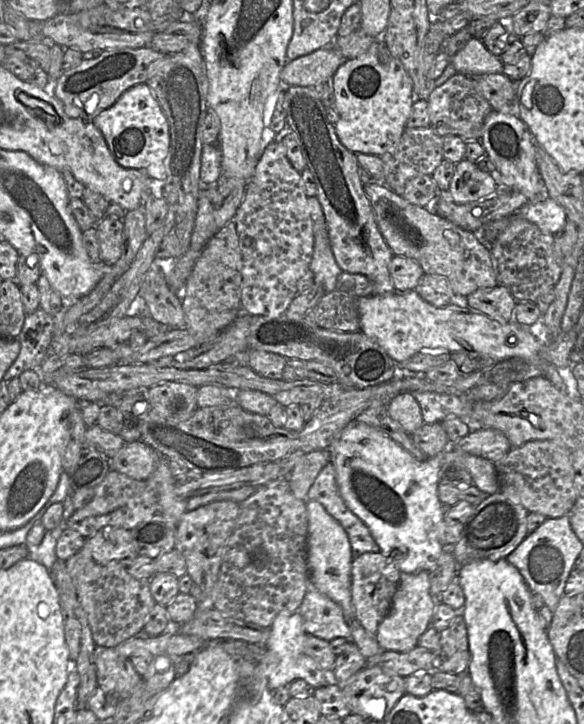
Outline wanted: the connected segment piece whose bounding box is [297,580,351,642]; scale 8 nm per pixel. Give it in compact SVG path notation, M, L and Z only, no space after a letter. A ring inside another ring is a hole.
M310 580L307 582L305 595L297 612L303 618L303 628L307 634L327 642L335 638L351 638L351 630L344 619L340 606L321 593Z

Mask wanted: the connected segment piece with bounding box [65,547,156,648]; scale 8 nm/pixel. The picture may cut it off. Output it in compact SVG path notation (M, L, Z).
M84 547L65 560L65 564L87 614L96 646L114 648L142 633L147 616L156 603L150 591L150 580L137 580L123 566L99 564Z

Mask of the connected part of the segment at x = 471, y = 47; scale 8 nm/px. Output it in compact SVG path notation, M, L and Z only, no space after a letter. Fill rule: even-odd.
M471 38L452 58L451 63L457 73L470 77L484 74L502 73L500 57L493 55L481 38Z

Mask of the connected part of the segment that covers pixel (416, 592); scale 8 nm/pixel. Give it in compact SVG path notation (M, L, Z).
M428 571L401 573L389 612L375 633L375 639L381 650L408 652L417 647L419 637L430 627L436 604L430 594Z

